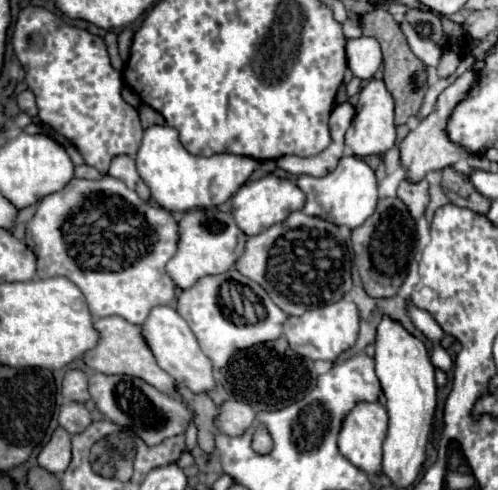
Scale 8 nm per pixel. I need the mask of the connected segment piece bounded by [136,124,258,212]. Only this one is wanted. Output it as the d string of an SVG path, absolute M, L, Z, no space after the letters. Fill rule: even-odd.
M158 124L144 130L144 138L136 154L138 174L148 184L154 202L170 212L216 208L224 204L250 178L256 164L258 162L254 158L244 158L228 152L214 156L194 156L184 150L174 128Z

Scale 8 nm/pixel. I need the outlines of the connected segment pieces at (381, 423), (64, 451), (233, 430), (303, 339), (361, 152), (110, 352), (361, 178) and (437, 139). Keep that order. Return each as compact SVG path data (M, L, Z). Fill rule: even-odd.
M358 402L342 420L342 428L338 434L338 450L344 458L348 458L354 466L358 466L360 470L364 470L366 474L374 474L380 472L380 462L382 462L382 442L386 436L386 426L388 426L388 418L386 408L378 402Z
M58 428L52 436L52 440L42 448L38 456L38 464L52 472L52 474L62 474L68 464L70 464L70 434L64 428Z
M226 400L218 408L218 416L214 420L216 428L224 434L242 434L254 422L254 410L246 402Z
M340 300L316 310L308 310L302 316L288 316L284 322L284 338L296 350L296 354L310 360L334 362L342 352L350 350L358 338L358 308L350 300Z
M370 80L358 98L356 116L350 126L350 134L346 134L346 144L356 156L370 156L370 154L384 154L396 142L396 126L394 126L394 102L388 94L382 80Z
M108 316L108 318L98 318L94 322L94 328L98 330L98 344L84 354L84 364L96 372L102 374L126 374L126 376L136 376L142 378L144 382L152 384L160 392L166 392L170 396L176 396L176 382L156 366L152 352L148 346L144 346L144 340L140 338L140 326L130 324L128 320L120 316Z
M344 156L340 158L338 166L334 172L314 178L314 176L300 176L298 178L298 188L306 194L306 204L304 212L308 216L322 218L326 222L332 222L336 226L346 226L350 230L362 226L376 210L378 202L378 190L376 190L376 176L374 170L362 162L356 156ZM320 212L324 216L320 216Z
M466 72L462 74L450 88L446 88L440 98L438 98L438 106L436 110L424 118L420 122L420 126L416 130L412 130L402 142L400 142L400 162L402 162L402 168L406 168L406 180L408 182L420 182L426 178L428 172L432 170L442 170L446 166L454 166L464 154L466 150L460 150L460 146L456 146L454 142L448 142L448 134L444 134L444 122L448 122L448 114L452 114L456 102L460 98L464 98L464 94L468 92L468 86L472 84L472 78L474 78L474 72Z

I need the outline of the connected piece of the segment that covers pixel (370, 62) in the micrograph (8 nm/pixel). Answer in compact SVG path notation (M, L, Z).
M368 36L348 40L346 56L348 56L348 68L360 80L370 80L382 62L380 44Z

